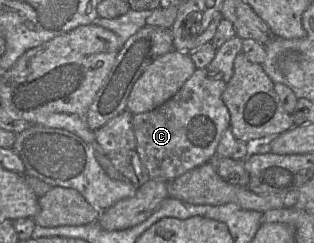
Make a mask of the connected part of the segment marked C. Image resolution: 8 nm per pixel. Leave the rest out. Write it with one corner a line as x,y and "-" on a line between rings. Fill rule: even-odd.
196,69
180,90
159,107
132,116
135,151
149,179
169,183
182,174
208,163
216,156
216,148
225,130
230,128
230,114
222,101
226,82
216,72

